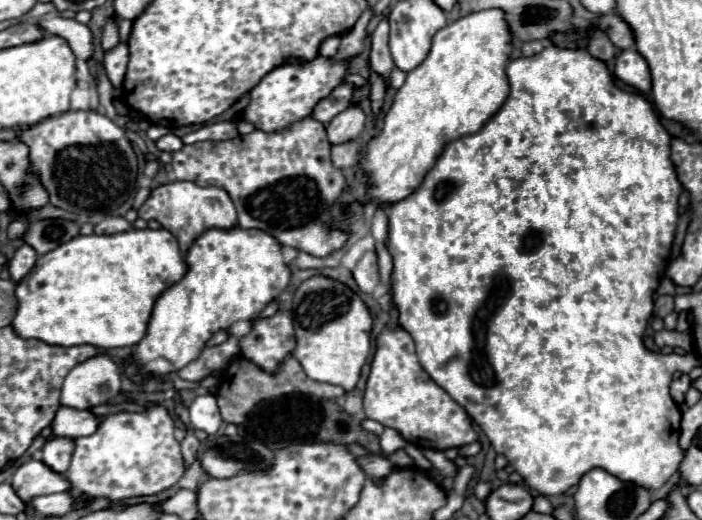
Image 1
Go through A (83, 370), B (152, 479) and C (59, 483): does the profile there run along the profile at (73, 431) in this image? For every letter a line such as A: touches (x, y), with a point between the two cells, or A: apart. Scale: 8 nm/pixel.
A: touches (73, 408)
B: touches (90, 433)
C: apart

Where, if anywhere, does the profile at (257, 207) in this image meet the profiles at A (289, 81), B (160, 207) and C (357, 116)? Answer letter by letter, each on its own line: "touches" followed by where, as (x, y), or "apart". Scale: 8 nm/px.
A: touches (283, 128)
B: touches (216, 186)
C: touches (327, 136)

